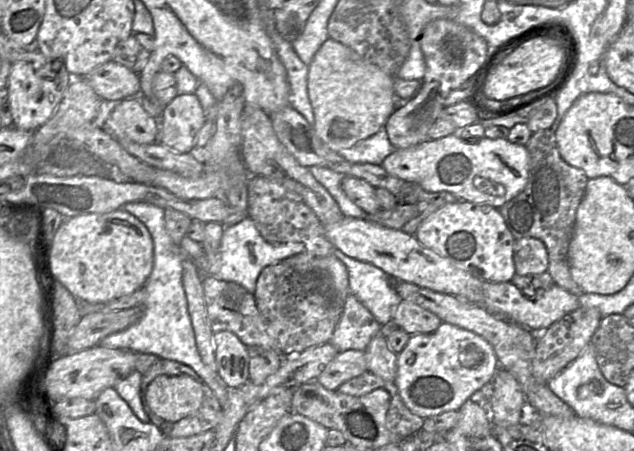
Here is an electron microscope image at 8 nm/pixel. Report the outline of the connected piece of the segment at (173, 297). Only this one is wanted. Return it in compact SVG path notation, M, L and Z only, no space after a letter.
M129 202L122 208L137 217L148 229L153 241L153 268L144 285L146 298L141 319L128 328L105 337L99 345L130 350L134 353L152 354L159 359L185 364L204 380L223 407L227 401L228 387L217 373L204 365L197 349L182 282L184 253L180 246L174 244L165 228L164 209L145 202Z

